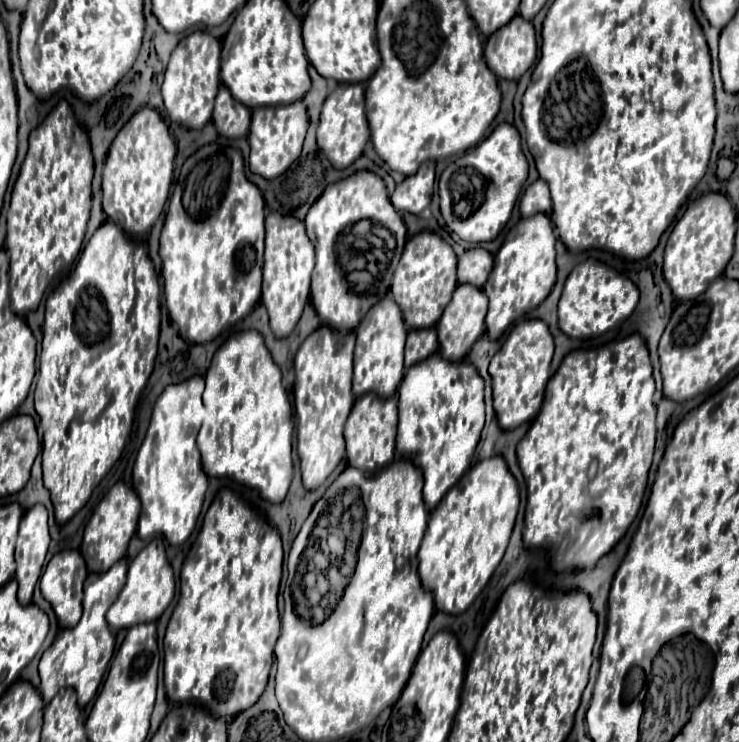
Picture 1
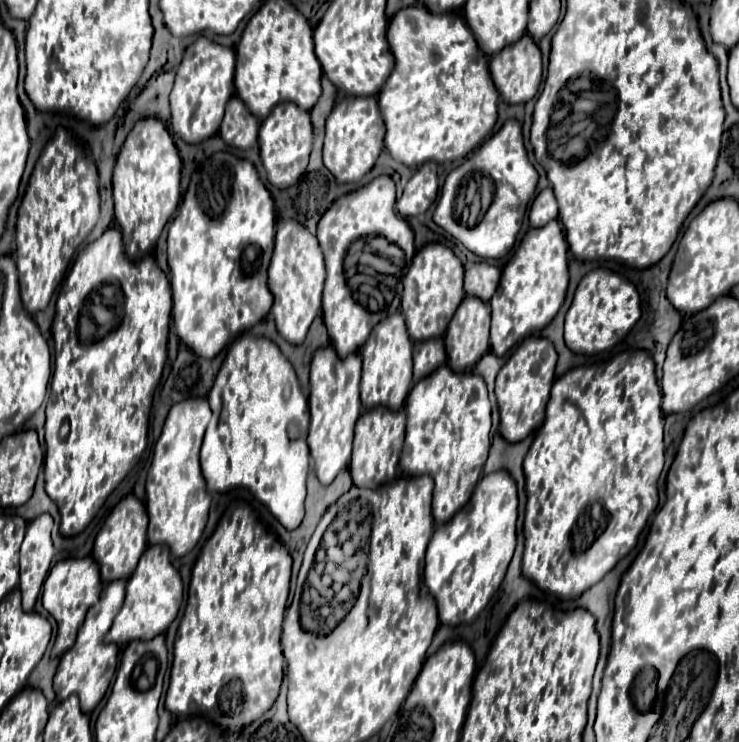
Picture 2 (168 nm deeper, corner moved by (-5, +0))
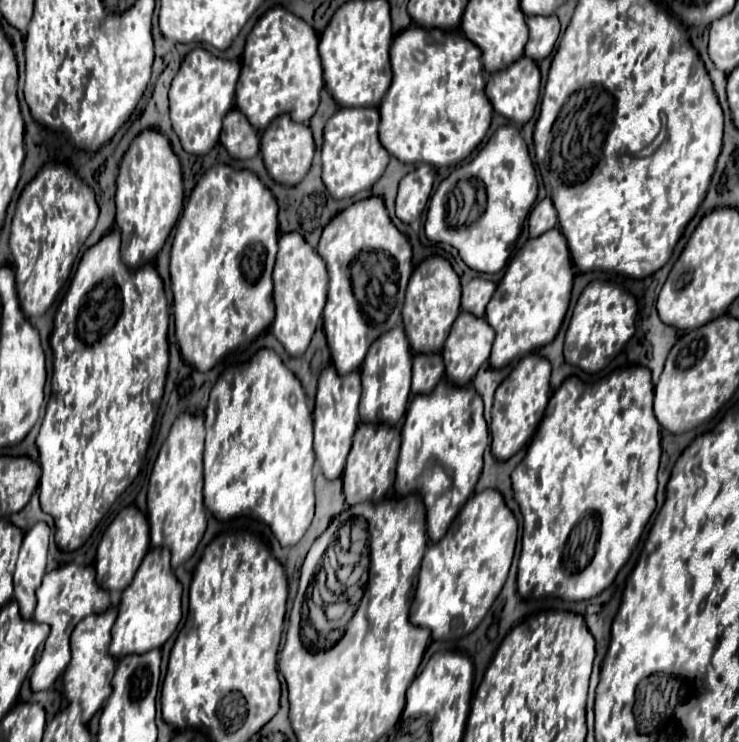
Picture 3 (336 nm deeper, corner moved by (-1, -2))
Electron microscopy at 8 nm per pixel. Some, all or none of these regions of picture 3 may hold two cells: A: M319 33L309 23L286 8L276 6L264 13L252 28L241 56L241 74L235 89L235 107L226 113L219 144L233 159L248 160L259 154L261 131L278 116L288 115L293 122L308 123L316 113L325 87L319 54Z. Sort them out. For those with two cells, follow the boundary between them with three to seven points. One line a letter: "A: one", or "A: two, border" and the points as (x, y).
A: two, border (236, 106), (245, 118), (260, 131)

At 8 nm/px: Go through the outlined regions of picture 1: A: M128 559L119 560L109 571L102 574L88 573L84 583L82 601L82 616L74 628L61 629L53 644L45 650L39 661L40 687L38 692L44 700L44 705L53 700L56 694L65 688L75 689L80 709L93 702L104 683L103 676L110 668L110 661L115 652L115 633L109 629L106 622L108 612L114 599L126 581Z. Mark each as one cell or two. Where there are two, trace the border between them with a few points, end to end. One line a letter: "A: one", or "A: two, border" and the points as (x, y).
A: one

